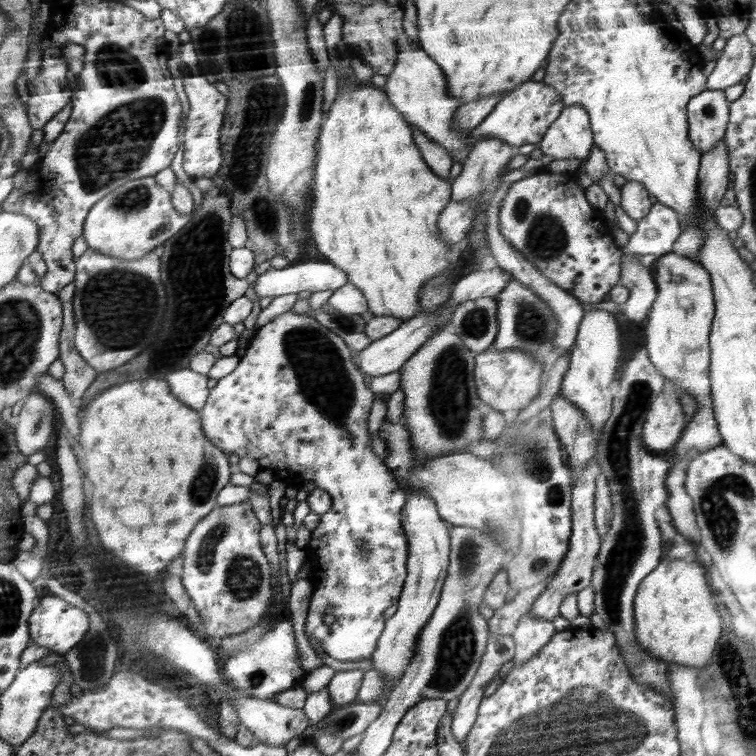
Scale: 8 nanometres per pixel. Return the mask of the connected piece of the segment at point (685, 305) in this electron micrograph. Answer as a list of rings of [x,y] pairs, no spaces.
[[[672,252],[663,254],[658,257],[650,266],[652,274],[656,283],[656,299],[654,300],[653,306],[651,307],[648,318],[648,324],[646,324],[646,347],[648,347],[649,358],[652,360],[654,367],[657,368],[663,375],[665,375],[666,380],[677,382],[678,386],[684,387],[684,391],[690,395],[693,395],[695,401],[697,402],[697,411],[693,414],[690,422],[686,428],[685,434],[682,434],[681,441],[675,446],[674,455],[675,460],[690,459],[694,458],[698,454],[705,453],[707,450],[716,448],[723,444],[720,434],[720,427],[717,424],[716,415],[713,411],[713,397],[712,397],[712,382],[710,380],[710,375],[708,372],[709,366],[712,364],[712,348],[709,346],[709,337],[712,333],[713,319],[716,317],[716,300],[713,298],[713,285],[712,285],[712,275],[707,271],[700,262],[693,260],[692,258],[683,257],[680,254],[674,254]]]

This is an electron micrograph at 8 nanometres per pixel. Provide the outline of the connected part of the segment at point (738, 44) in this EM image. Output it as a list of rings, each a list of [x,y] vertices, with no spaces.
[[[744,33],[726,39],[720,59],[716,60],[714,70],[708,75],[708,90],[721,90],[740,83],[750,72],[752,66],[752,44]]]

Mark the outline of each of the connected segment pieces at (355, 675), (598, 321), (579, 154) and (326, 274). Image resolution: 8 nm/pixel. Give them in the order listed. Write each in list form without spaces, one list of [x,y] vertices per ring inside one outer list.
[[[361,669],[338,671],[327,686],[331,702],[336,706],[344,706],[356,700],[356,696],[364,682],[365,672]]]
[[[591,310],[584,312],[580,321],[575,344],[570,354],[570,364],[562,380],[559,395],[580,407],[594,434],[603,430],[610,418],[613,395],[608,387],[615,379],[616,365],[621,356],[621,331],[611,312]]]
[[[580,105],[565,106],[542,137],[540,144],[546,156],[552,156],[553,159],[579,158],[584,163],[596,144],[596,136],[589,121],[589,111]]]
[[[310,260],[294,265],[278,269],[268,269],[264,274],[258,275],[257,280],[253,285],[250,285],[250,290],[256,293],[258,298],[266,298],[266,296],[276,297],[286,294],[298,294],[308,290],[311,294],[324,290],[336,291],[341,286],[348,283],[346,273],[331,262],[326,260]]]

